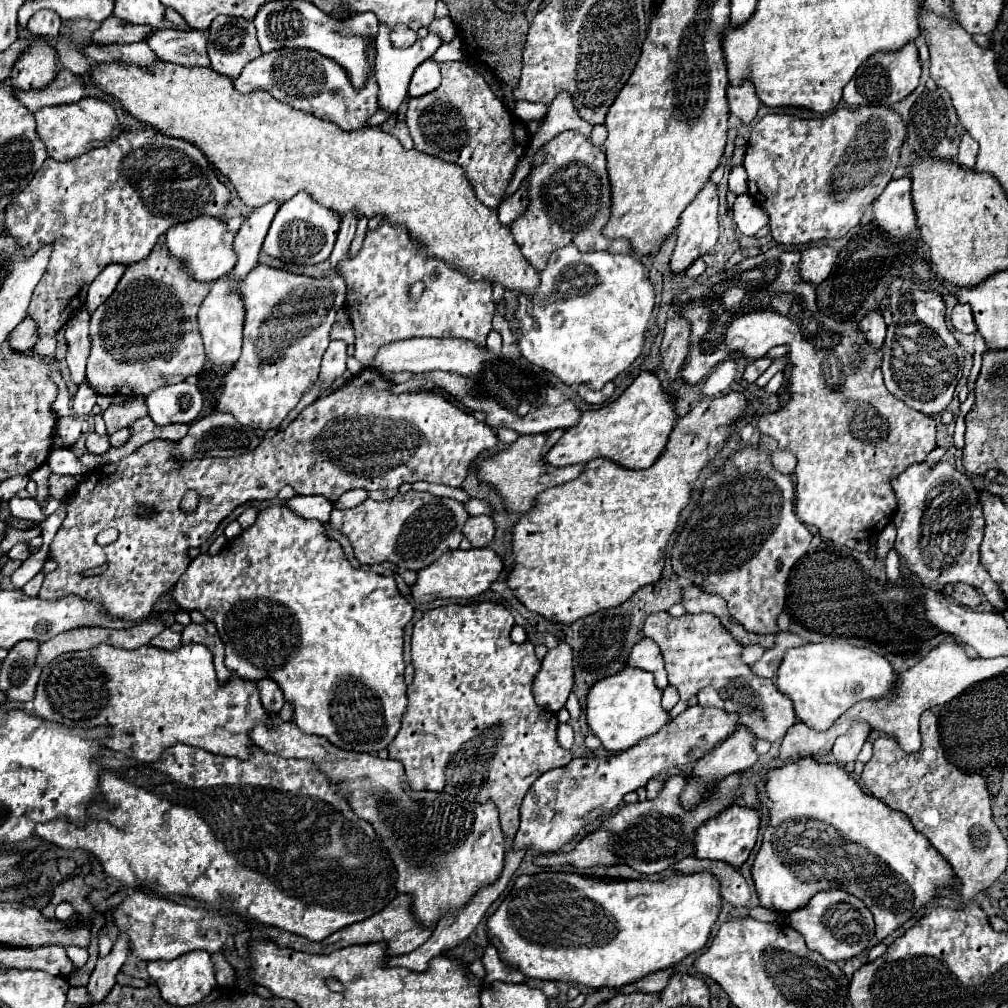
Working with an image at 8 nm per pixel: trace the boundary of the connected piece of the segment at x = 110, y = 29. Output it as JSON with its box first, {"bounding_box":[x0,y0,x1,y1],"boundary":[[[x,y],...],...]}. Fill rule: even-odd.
{"bounding_box":[90,17,152,45],"boundary":[[[108,17],[100,23],[100,27],[92,33],[90,43],[94,45],[116,45],[116,43],[136,43],[142,41],[152,27],[146,25],[130,25],[118,17]]]}

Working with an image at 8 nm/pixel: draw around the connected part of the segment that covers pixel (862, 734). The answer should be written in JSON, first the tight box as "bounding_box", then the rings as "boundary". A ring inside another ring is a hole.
{"bounding_box":[832,723,870,767],"boundary":[[[856,723],[850,729],[850,733],[846,733],[846,735],[842,735],[842,737],[836,739],[836,743],[832,747],[834,761],[838,765],[842,765],[842,767],[848,765],[848,763],[852,763],[852,761],[856,761],[856,757],[858,757],[860,749],[862,749],[864,741],[868,739],[868,735],[870,735],[870,731],[866,729],[866,725],[864,723]]]}

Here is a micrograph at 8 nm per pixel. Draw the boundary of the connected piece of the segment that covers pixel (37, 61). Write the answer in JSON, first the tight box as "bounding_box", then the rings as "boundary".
{"bounding_box":[10,41,58,89],"boundary":[[[38,41],[22,53],[10,77],[16,89],[46,89],[56,79],[58,65],[58,51],[46,41]]]}

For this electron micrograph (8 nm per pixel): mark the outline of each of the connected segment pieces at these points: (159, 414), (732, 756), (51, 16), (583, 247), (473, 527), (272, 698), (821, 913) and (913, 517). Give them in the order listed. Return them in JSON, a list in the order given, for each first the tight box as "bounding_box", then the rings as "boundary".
[{"bounding_box":[146,383,202,425],"boundary":[[[176,383],[146,395],[146,405],[156,425],[192,423],[202,411],[202,393],[196,385]]]},{"bounding_box":[680,727,758,809],"boundary":[[[738,727],[726,741],[722,741],[722,745],[718,745],[714,751],[706,753],[706,757],[702,757],[692,775],[690,775],[690,787],[686,787],[686,791],[682,793],[680,797],[680,803],[686,807],[686,809],[692,809],[692,805],[700,803],[702,801],[702,793],[706,793],[706,789],[710,785],[714,785],[716,781],[720,781],[722,777],[730,775],[730,773],[736,773],[736,771],[746,771],[750,769],[756,761],[758,761],[758,753],[754,749],[754,743],[758,741],[758,737],[754,737],[754,733],[750,733],[750,729],[742,729]]]},{"bounding_box":[26,9,62,39],"boundary":[[[40,9],[38,13],[34,13],[34,17],[30,17],[26,27],[32,35],[54,39],[60,31],[60,25],[62,25],[62,19],[58,17],[58,13],[48,11],[48,9]]]},{"bounding_box":[510,131,632,273],"boundary":[[[564,131],[544,147],[548,157],[540,167],[532,167],[528,179],[530,205],[510,227],[530,265],[540,273],[550,253],[566,245],[574,245],[580,251],[632,253],[630,241],[602,235],[606,221],[610,221],[610,181],[604,151],[590,145],[590,141],[576,131]]]},{"bounding_box":[462,517,496,547],"boundary":[[[470,517],[462,529],[462,533],[466,535],[466,539],[472,543],[472,547],[486,547],[496,533],[494,521],[492,517]]]},{"bounding_box":[258,677,284,713],"boundary":[[[264,677],[262,681],[258,681],[258,689],[260,689],[260,699],[264,709],[270,713],[278,713],[284,705],[284,695],[280,687],[274,681],[270,681],[270,677]]]},{"bounding_box":[788,889,874,963],"boundary":[[[828,889],[828,891],[816,893],[806,907],[788,915],[788,925],[794,927],[806,939],[808,949],[818,951],[822,957],[836,963],[850,961],[862,955],[862,951],[874,939],[872,913],[866,909],[866,905],[858,897],[842,889]]]},{"bounding_box":[892,463,1006,611],"boundary":[[[918,463],[906,469],[900,477],[896,477],[892,481],[892,487],[898,499],[898,509],[894,515],[894,525],[898,535],[894,547],[906,559],[908,569],[916,573],[926,587],[936,591],[940,591],[946,583],[968,583],[980,589],[996,609],[1004,611],[1006,605],[998,585],[990,581],[990,575],[978,563],[978,547],[984,535],[984,517],[982,517],[982,507],[978,503],[978,489],[972,485],[972,481],[966,475],[958,473],[950,463],[936,463],[932,469],[928,469],[924,463]]]}]

